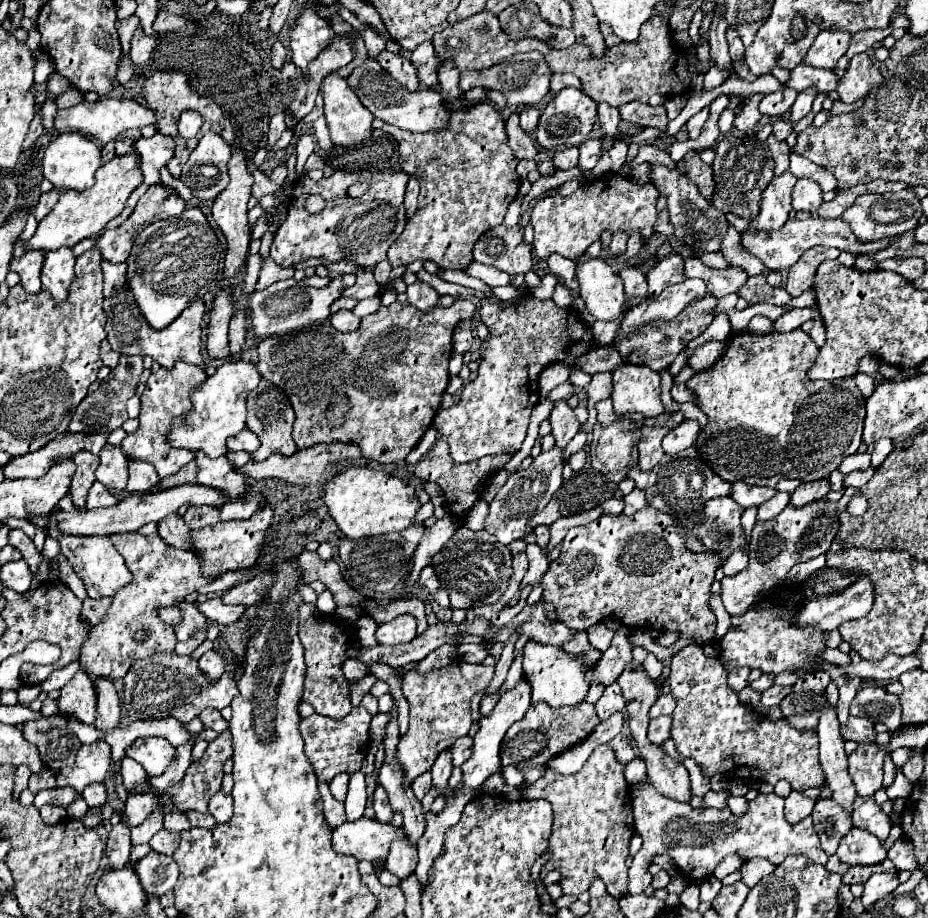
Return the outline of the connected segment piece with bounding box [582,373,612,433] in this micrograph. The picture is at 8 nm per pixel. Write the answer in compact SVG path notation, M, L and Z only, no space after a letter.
M594 373L592 375L592 381L588 385L588 421L582 425L582 429L586 433L592 431L594 423L596 423L596 409L594 405L606 397L610 397L610 391L612 391L612 373Z

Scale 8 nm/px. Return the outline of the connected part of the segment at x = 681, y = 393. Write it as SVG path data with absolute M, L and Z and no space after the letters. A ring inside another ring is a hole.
M686 367L686 369L682 369L676 377L674 377L674 385L672 385L672 399L676 401L676 403L694 403L694 405L698 405L696 403L696 397L690 393L690 389L686 387L686 381L690 379L694 375L694 369L692 367Z

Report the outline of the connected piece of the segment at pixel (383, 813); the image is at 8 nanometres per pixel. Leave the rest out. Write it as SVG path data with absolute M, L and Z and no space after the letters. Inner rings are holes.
M378 785L376 787L376 791L374 791L374 811L376 811L376 819L380 821L380 823L390 823L392 821L392 815L394 815L394 811L392 811L392 807L390 807L390 803L388 803L388 795L386 795L386 791L384 791L384 787L382 785Z

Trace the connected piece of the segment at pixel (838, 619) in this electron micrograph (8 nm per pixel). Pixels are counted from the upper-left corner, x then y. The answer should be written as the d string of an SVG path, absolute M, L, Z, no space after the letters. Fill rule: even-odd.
M868 577L856 581L850 589L840 595L822 597L816 601L808 601L794 617L794 625L806 627L812 625L816 631L834 631L842 621L864 617L874 603L872 583Z

